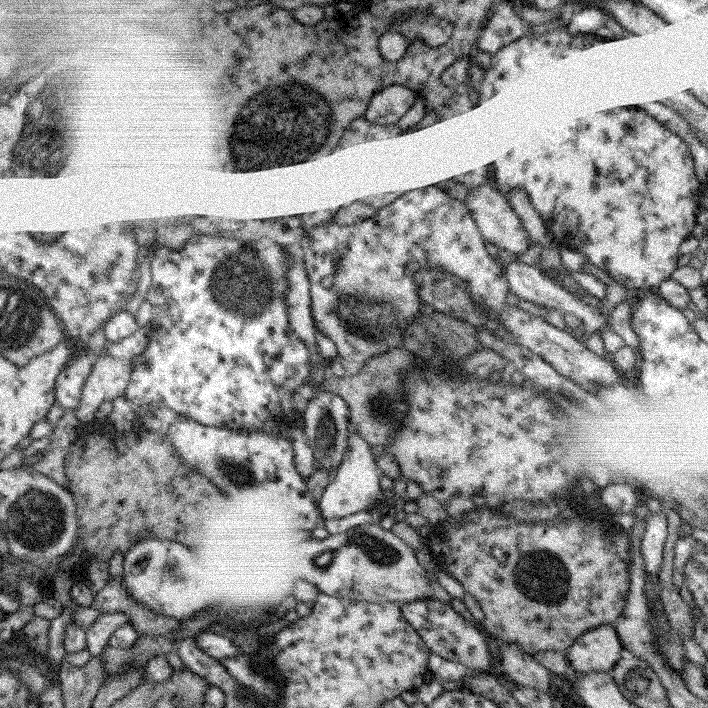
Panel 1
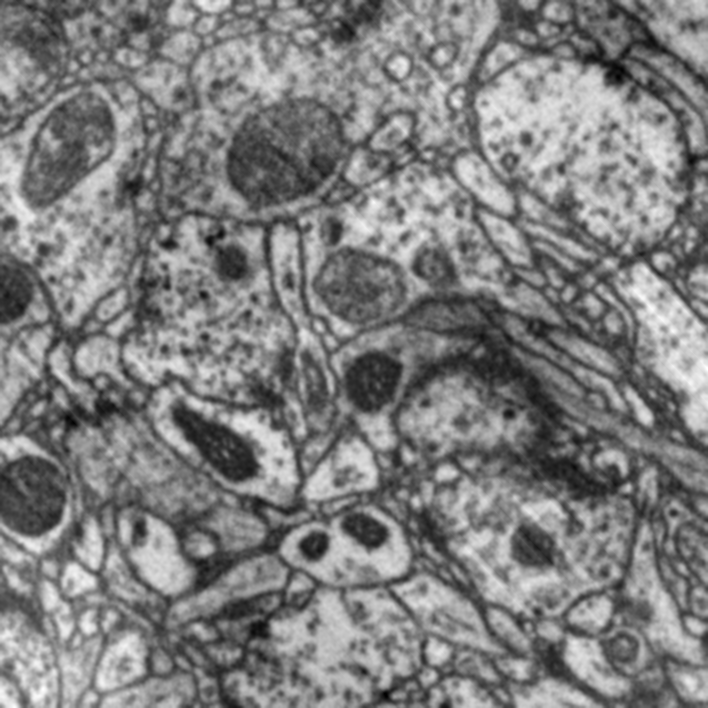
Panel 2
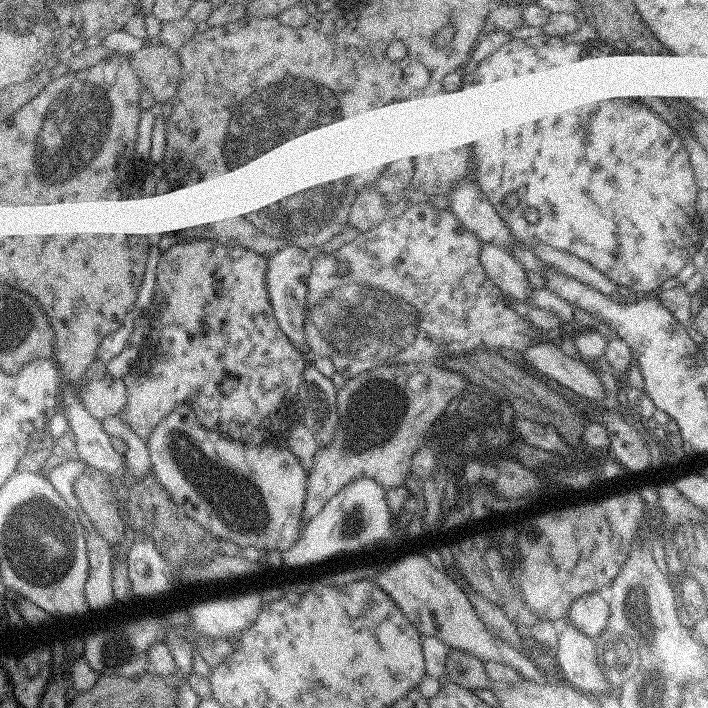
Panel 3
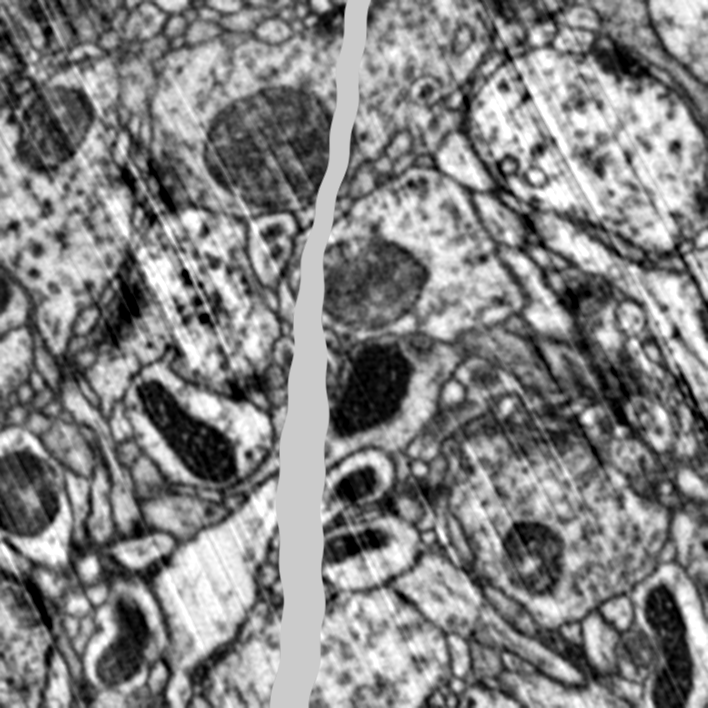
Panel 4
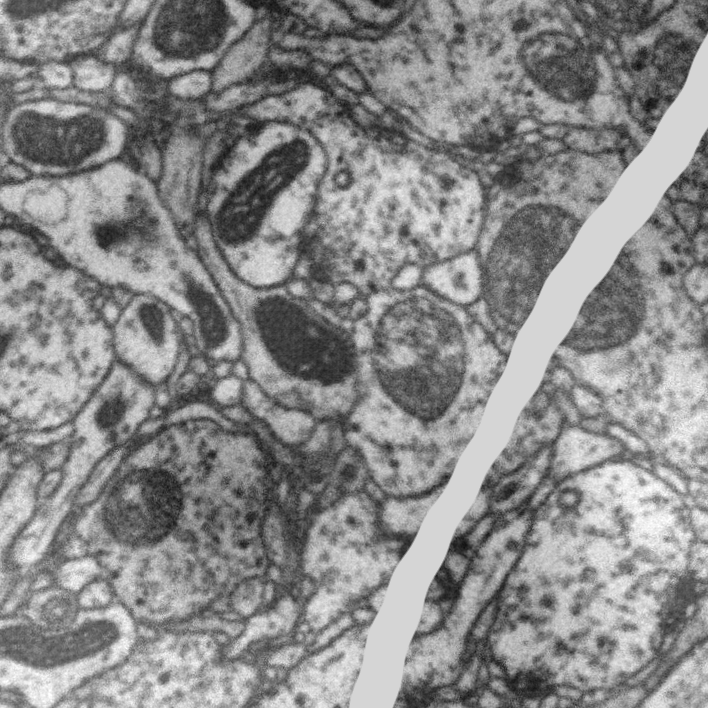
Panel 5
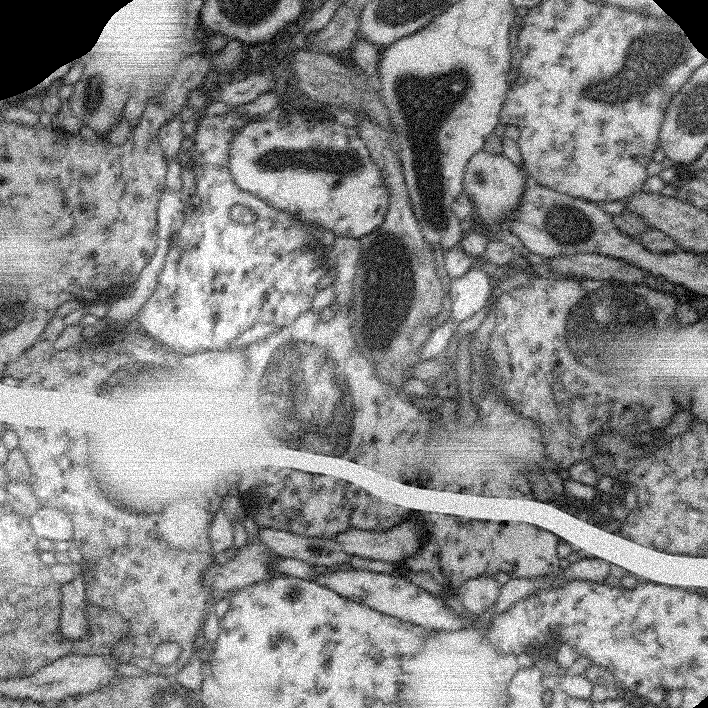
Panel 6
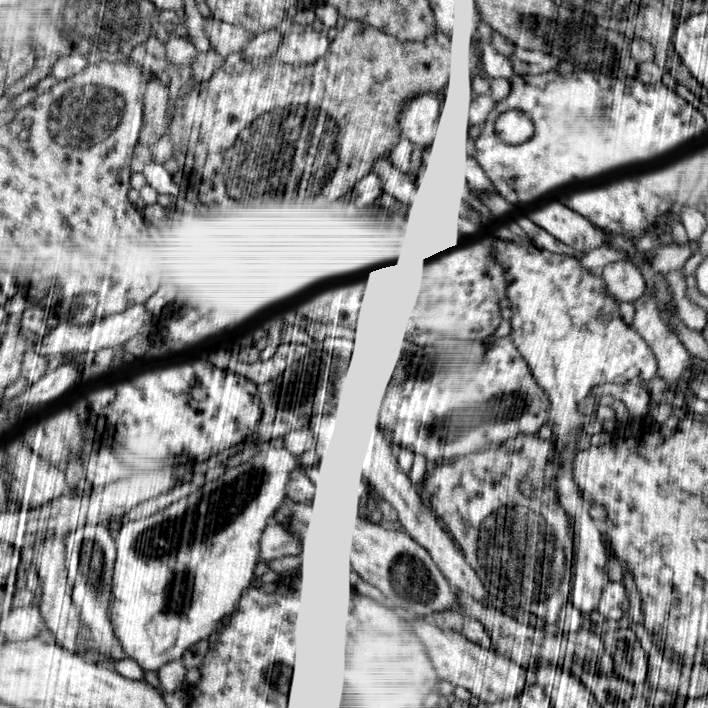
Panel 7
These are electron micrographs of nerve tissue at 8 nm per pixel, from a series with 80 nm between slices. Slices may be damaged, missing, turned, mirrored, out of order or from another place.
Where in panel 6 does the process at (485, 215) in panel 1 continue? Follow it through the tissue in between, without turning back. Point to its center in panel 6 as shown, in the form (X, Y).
(251, 563)

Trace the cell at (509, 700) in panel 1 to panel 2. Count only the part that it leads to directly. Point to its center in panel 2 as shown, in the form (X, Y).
(471, 663)

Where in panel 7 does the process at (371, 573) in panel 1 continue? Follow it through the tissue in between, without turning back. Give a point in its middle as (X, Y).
(279, 540)

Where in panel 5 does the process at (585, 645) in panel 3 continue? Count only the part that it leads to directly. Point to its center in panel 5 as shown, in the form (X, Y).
(72, 574)

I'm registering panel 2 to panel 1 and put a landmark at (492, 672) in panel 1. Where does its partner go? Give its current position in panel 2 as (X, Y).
(487, 649)

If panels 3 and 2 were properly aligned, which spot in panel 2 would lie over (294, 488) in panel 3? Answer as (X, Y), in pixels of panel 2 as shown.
(284, 444)

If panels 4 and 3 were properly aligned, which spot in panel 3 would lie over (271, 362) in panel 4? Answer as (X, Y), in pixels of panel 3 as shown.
(296, 401)

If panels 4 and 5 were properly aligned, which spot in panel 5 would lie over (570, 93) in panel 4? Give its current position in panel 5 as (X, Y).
(646, 560)

